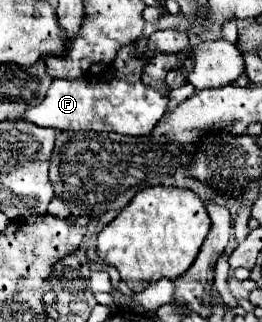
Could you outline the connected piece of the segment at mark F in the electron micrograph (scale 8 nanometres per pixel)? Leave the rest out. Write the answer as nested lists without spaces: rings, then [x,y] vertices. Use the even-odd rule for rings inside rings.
[[[133,45],[123,47],[105,77],[85,75],[81,79],[53,79],[43,103],[29,107],[19,119],[59,131],[111,131],[131,137],[151,135],[153,127],[165,115],[167,95],[141,83],[145,63],[147,57],[141,59],[133,51]]]

